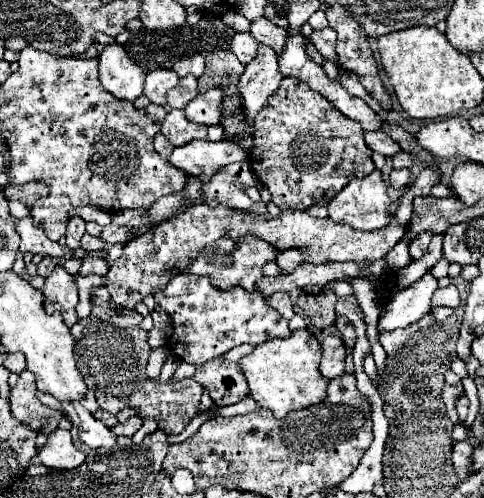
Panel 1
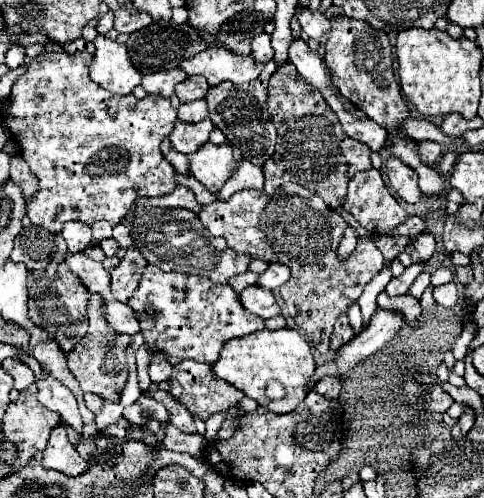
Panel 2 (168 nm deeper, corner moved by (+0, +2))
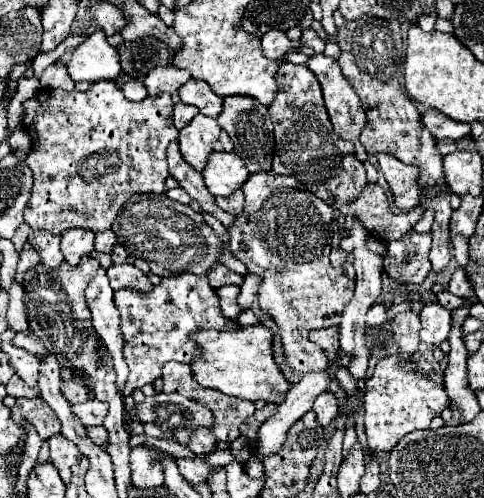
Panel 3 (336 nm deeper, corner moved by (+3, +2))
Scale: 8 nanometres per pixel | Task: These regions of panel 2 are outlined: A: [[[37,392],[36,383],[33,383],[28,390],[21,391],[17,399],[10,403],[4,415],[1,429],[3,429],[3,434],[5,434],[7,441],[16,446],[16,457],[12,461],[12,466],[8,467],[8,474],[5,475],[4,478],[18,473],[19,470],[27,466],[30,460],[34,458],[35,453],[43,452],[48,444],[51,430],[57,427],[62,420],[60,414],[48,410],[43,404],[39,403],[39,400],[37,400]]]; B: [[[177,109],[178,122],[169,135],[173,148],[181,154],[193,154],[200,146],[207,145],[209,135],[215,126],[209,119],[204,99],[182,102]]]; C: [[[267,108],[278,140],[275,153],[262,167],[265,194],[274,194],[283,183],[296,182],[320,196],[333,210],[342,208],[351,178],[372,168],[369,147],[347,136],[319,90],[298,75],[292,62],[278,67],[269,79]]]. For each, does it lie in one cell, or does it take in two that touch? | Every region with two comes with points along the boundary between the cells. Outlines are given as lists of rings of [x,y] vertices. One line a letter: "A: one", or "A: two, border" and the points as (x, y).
A: one
B: two, border (208, 117), (196, 122), (178, 121)
C: one

